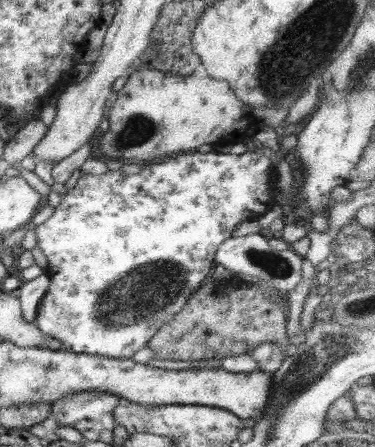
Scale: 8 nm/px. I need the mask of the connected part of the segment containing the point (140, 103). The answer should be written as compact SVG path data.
M133 69L128 74L124 87L111 98L106 115L109 130L104 132L95 144L94 156L98 161L116 160L135 164L149 164L159 160L169 160L171 154L197 150L203 144L235 144L245 143L245 138L251 137L259 128L258 118L253 115L255 108L243 104L231 90L228 82L215 80L209 76L197 77L194 74L179 76L174 72L159 69Z

